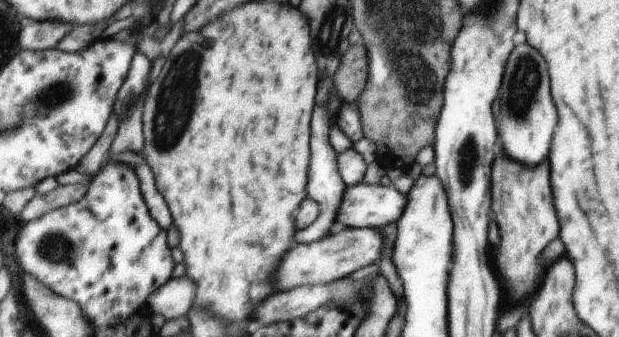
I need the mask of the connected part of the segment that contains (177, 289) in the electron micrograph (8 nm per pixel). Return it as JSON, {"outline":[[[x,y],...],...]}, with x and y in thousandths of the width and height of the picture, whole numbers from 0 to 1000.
{"outline":[[[309,822],[276,828],[267,849],[257,852],[237,887],[237,917],[247,932],[265,935],[270,950],[302,935],[312,911],[318,875],[318,840]]]}

